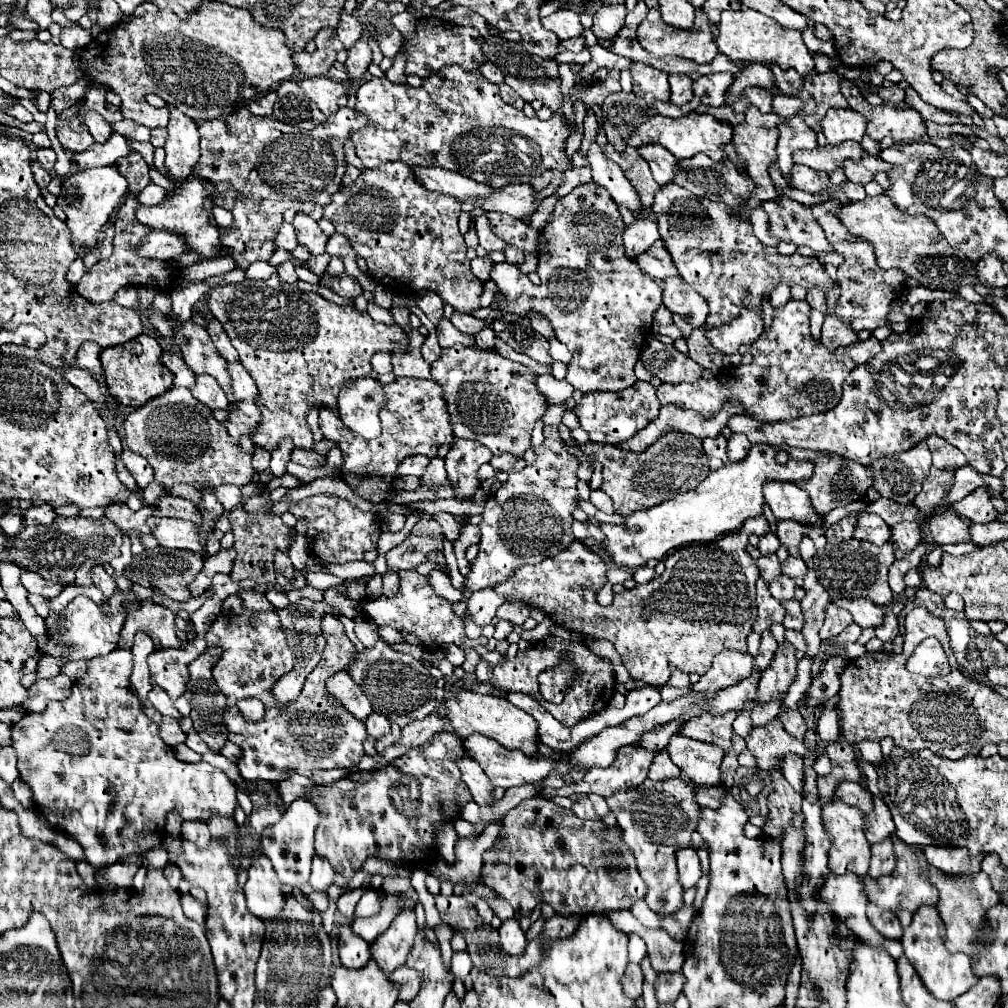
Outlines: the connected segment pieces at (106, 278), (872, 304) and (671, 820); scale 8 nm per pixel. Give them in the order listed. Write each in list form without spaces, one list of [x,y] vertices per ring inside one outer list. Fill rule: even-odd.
[[[126,195],[124,201],[120,203],[116,215],[114,215],[114,229],[116,229],[116,235],[114,235],[114,253],[110,255],[110,259],[106,261],[98,261],[82,279],[80,283],[76,285],[78,293],[92,301],[92,303],[106,303],[106,301],[112,301],[114,293],[122,287],[156,287],[158,291],[162,293],[172,293],[180,283],[182,283],[182,277],[180,277],[180,269],[172,267],[170,261],[160,261],[160,259],[142,259],[138,255],[138,243],[152,231],[150,227],[138,223],[136,219],[136,211],[142,203],[138,201],[136,195]]]
[[[828,199],[824,203],[814,203],[814,205],[806,205],[806,207],[810,207],[810,211],[814,211],[814,219],[826,231],[826,239],[834,247],[834,251],[844,257],[844,263],[838,267],[840,297],[834,307],[834,315],[840,321],[848,323],[856,333],[862,329],[874,331],[876,327],[886,325],[886,311],[890,309],[892,301],[900,299],[904,293],[904,273],[898,269],[890,269],[890,271],[880,269],[870,243],[848,235],[846,227],[836,217],[836,213],[842,207],[842,203],[838,199]]]
[[[682,777],[662,781],[662,785],[660,781],[646,779],[640,787],[632,787],[630,791],[622,791],[606,799],[610,811],[616,815],[626,845],[636,857],[640,877],[648,887],[644,899],[648,907],[660,915],[670,915],[684,905],[684,889],[678,883],[676,871],[676,851],[682,845],[690,845],[690,837],[700,819],[698,803],[694,803],[694,791],[692,783]]]

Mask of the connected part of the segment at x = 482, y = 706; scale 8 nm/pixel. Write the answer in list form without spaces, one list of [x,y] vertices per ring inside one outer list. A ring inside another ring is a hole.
[[[456,691],[448,695],[446,715],[460,739],[466,739],[474,733],[482,733],[486,737],[496,739],[506,749],[520,749],[524,755],[530,757],[538,755],[538,743],[540,743],[538,721],[502,697],[488,697],[474,691]]]

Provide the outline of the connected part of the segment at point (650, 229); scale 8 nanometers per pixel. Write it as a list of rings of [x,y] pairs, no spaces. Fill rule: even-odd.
[[[638,215],[634,223],[626,225],[624,229],[624,249],[630,259],[638,257],[642,251],[646,251],[654,241],[658,241],[658,225],[648,215]]]

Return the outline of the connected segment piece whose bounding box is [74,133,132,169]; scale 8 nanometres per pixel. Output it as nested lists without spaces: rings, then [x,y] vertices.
[[[112,133],[106,143],[94,143],[90,149],[76,153],[74,161],[84,169],[86,167],[106,167],[106,165],[114,165],[122,157],[128,157],[130,153],[132,153],[132,147],[128,139],[118,133]]]

